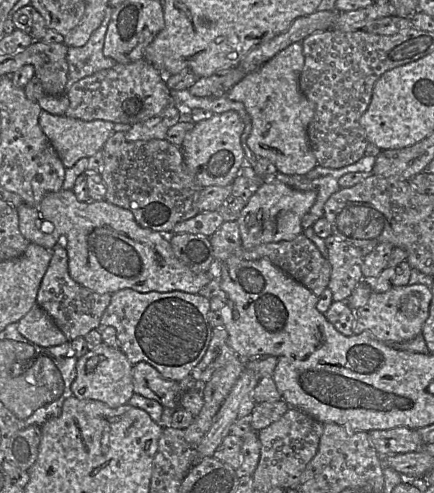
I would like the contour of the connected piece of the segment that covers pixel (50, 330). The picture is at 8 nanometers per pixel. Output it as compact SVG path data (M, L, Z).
M37 304L18 321L18 332L41 347L63 344L67 338L48 314Z

